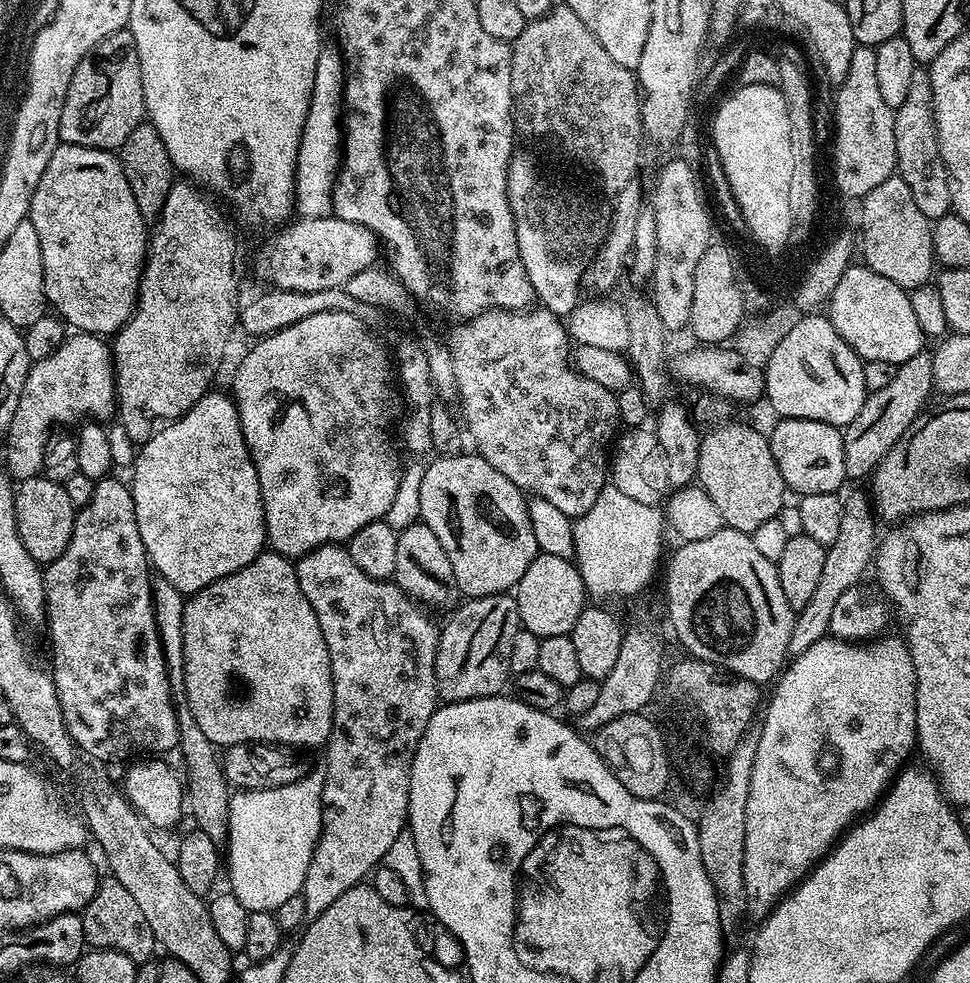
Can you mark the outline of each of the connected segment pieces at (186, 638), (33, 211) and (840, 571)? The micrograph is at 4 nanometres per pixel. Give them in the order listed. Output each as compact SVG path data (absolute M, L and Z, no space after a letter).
M265 550L260 553L250 566L242 566L242 570L234 570L234 574L226 574L226 578L218 578L218 582L210 582L202 590L191 593L185 599L182 614L182 642L184 643L184 700L193 712L202 734L210 738L217 746L230 744L279 744L293 750L300 748L316 748L327 745L328 736L332 732L334 718L334 686L332 685L332 667L330 654L326 650L326 638L322 636L322 626L318 626L318 614L314 614L314 606L306 602L306 594L302 594L302 586L298 586L296 565L287 556L279 552Z
M57 144L34 190L28 219L34 230L38 230L38 246L42 246L44 298L51 311L65 325L72 327L73 324L73 329L81 332L90 332L101 338L119 332L136 309L136 296L140 292L140 278L144 275L150 243L149 229L138 210L138 202L134 202L134 194L130 194L130 182L126 182L119 159L102 148Z
M860 492L853 496L843 497L844 509L842 510L842 527L838 529L838 538L827 545L826 562L822 562L822 575L818 578L818 587L802 610L795 613L796 621L794 630L790 634L788 651L793 657L803 654L819 640L825 639L830 632L830 618L834 618L834 610L837 607L838 598L846 594L846 590L857 587L864 576L864 571L869 571L874 560L874 553L878 547L878 532L876 536L877 517L870 503L869 497Z

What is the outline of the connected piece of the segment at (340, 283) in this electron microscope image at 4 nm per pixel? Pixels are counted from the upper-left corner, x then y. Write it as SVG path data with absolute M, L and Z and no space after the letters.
M333 214L306 216L288 223L269 244L260 248L260 272L273 289L312 292L331 287L343 288L354 274L362 274L362 270L377 263L377 238L364 226L358 226L358 222L346 222Z

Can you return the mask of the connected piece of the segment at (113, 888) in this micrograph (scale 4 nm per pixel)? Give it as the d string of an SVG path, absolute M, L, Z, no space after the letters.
M114 878L101 879L94 898L82 909L84 917L84 939L92 948L109 948L126 954L137 966L153 959L158 952L154 930L150 930L138 902Z

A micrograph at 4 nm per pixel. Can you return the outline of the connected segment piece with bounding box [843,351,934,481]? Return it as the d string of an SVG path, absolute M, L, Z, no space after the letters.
M927 351L918 353L906 363L897 367L894 382L882 386L882 390L868 392L864 397L862 410L858 418L843 429L844 453L846 454L846 477L849 481L871 477L876 465L902 438L902 434L925 411L928 395L933 395L932 357Z

